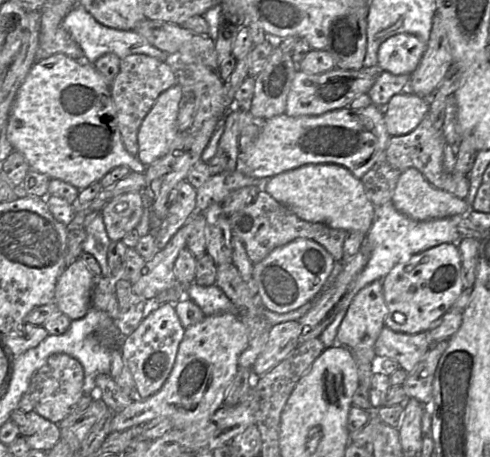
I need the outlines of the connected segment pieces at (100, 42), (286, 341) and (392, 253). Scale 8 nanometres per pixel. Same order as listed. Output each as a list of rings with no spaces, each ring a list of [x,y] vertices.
[[[76,3],[75,6],[65,15],[61,25],[70,36],[79,44],[83,53],[84,61],[94,64],[95,61],[106,53],[115,54],[120,60],[132,54],[144,54],[165,62],[167,53],[157,49],[143,36],[134,30],[118,30],[100,24],[88,13],[85,8]]]
[[[296,320],[273,325],[253,365],[255,376],[264,375],[293,352],[299,346],[300,333],[301,327]]]
[[[391,201],[381,206],[375,206],[372,226],[366,235],[370,251],[368,263],[350,285],[348,292],[339,302],[338,311],[333,321],[319,336],[319,339],[322,341],[325,348],[330,348],[335,345],[338,328],[351,301],[361,289],[376,280],[382,280],[395,265],[407,261],[413,255],[419,254],[443,243],[457,243],[461,239],[461,235],[457,230],[457,225],[460,222],[460,219],[460,215],[454,215],[452,217],[428,221],[417,221],[399,212]]]

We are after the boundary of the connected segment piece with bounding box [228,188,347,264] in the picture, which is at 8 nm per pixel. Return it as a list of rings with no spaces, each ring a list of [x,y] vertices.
[[[262,188],[252,203],[233,213],[228,218],[232,235],[241,240],[253,264],[262,261],[275,248],[297,238],[310,239],[322,245],[336,262],[342,262],[344,258],[343,244],[347,235],[346,231],[331,228],[323,223],[312,223],[300,219],[288,207],[276,201]]]

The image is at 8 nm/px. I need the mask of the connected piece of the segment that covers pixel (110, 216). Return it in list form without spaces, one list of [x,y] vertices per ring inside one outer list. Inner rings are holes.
[[[141,192],[119,195],[100,211],[111,241],[120,241],[127,233],[136,229],[142,214],[143,199]]]

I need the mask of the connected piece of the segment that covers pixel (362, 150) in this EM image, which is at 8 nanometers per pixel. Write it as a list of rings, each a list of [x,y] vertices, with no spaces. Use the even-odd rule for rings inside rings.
[[[372,103],[361,109],[347,106],[316,116],[291,117],[283,113],[265,120],[264,128],[255,141],[239,152],[237,170],[252,178],[269,180],[280,173],[308,164],[336,164],[347,168],[356,178],[361,179],[385,150],[390,137],[386,129],[384,108]]]

